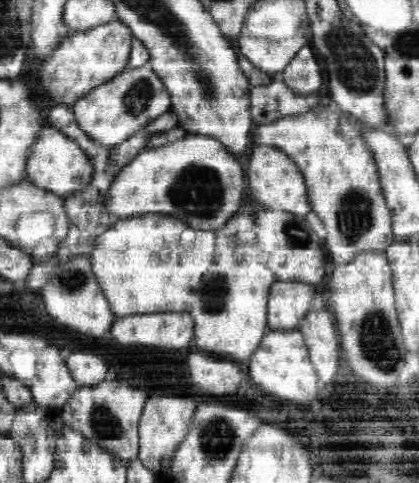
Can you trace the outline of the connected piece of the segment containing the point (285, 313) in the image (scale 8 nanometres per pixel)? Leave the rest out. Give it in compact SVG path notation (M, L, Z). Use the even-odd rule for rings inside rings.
M277 281L269 290L268 329L291 331L305 319L315 286L305 282Z

